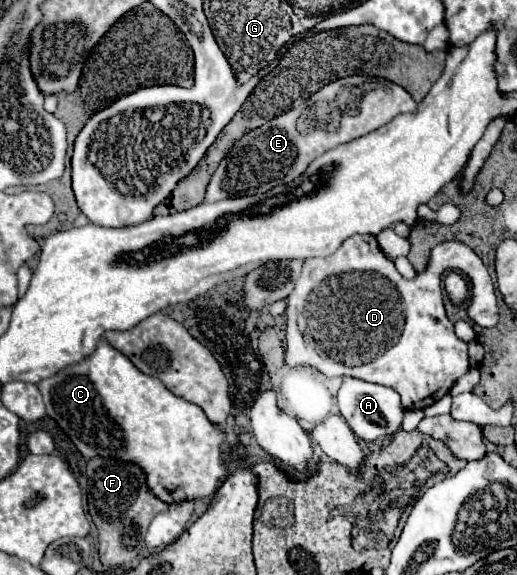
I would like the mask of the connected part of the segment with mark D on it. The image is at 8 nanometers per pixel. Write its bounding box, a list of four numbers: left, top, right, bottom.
[286,235,498,409]

